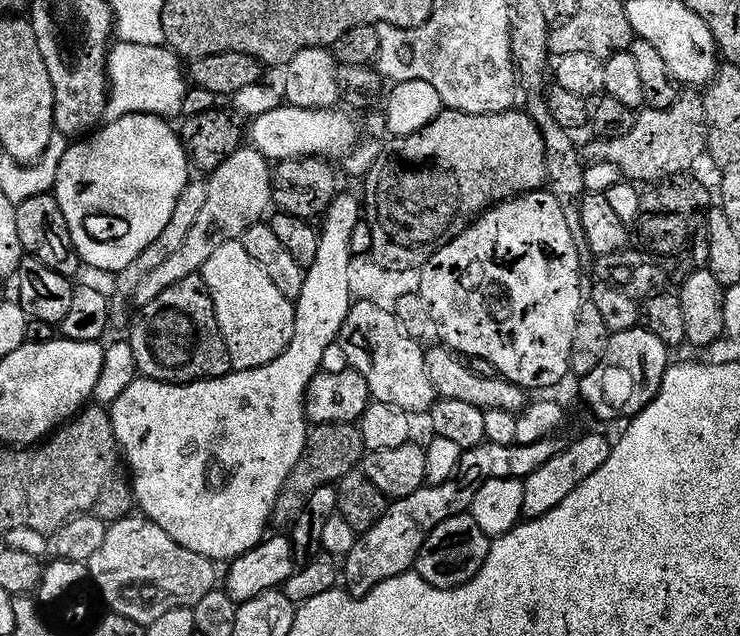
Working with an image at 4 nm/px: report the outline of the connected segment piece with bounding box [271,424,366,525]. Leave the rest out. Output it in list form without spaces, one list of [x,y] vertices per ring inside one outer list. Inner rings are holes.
[[[318,424],[309,431],[308,441],[304,447],[302,458],[298,458],[298,466],[290,470],[290,478],[286,478],[284,491],[281,492],[276,510],[272,513],[271,523],[287,525],[295,521],[296,516],[310,502],[314,490],[331,484],[339,485],[346,474],[357,471],[366,455],[362,442],[362,434],[356,424]]]

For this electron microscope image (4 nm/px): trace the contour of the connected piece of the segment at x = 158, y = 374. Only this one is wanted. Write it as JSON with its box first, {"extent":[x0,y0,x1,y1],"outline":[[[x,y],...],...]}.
{"extent":[130,275,233,384],"outline":[[[203,275],[174,282],[150,306],[139,309],[138,315],[130,324],[130,343],[137,373],[143,379],[160,380],[163,384],[195,384],[198,380],[217,380],[233,371]]]}

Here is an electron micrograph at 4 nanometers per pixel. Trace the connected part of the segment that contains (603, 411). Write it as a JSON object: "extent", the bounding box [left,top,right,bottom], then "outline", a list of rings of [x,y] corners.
{"extent":[580,327,670,422],"outline":[[[646,327],[613,333],[608,339],[606,354],[587,376],[581,377],[580,394],[591,412],[608,422],[637,416],[660,392],[670,367],[670,350]]]}

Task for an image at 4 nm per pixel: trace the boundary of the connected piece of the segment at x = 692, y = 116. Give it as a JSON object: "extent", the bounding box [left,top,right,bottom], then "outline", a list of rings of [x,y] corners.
{"extent":[586,90,708,182],"outline":[[[688,90],[680,95],[678,102],[666,110],[645,107],[639,113],[634,122],[634,130],[626,134],[626,138],[614,138],[613,140],[593,139],[593,144],[586,148],[587,155],[598,164],[613,164],[618,166],[621,177],[632,182],[655,182],[667,180],[669,176],[688,174],[693,171],[696,159],[705,155],[708,146],[708,127],[704,117],[704,97],[699,91]]]}

